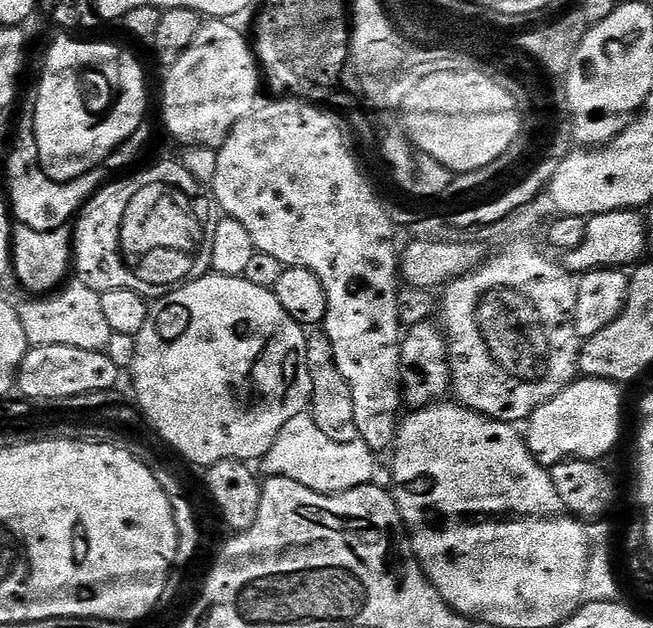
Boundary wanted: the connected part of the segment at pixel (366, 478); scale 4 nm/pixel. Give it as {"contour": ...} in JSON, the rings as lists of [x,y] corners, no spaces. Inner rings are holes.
{"contour":[[[303,412],[282,426],[282,434],[274,438],[274,446],[270,446],[264,455],[262,467],[265,477],[286,478],[290,482],[298,482],[298,486],[304,486],[306,490],[333,496],[336,492],[349,492],[363,484],[373,483],[376,460],[377,457],[359,438],[352,444],[330,442],[330,438],[326,438],[326,434],[314,426],[312,415]]]}

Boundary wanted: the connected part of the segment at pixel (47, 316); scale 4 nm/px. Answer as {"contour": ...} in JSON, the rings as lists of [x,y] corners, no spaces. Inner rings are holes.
{"contour":[[[74,278],[56,293],[35,300],[38,301],[19,305],[17,309],[31,347],[78,346],[78,350],[105,351],[113,332],[103,317],[100,293],[90,290],[80,279]]]}

